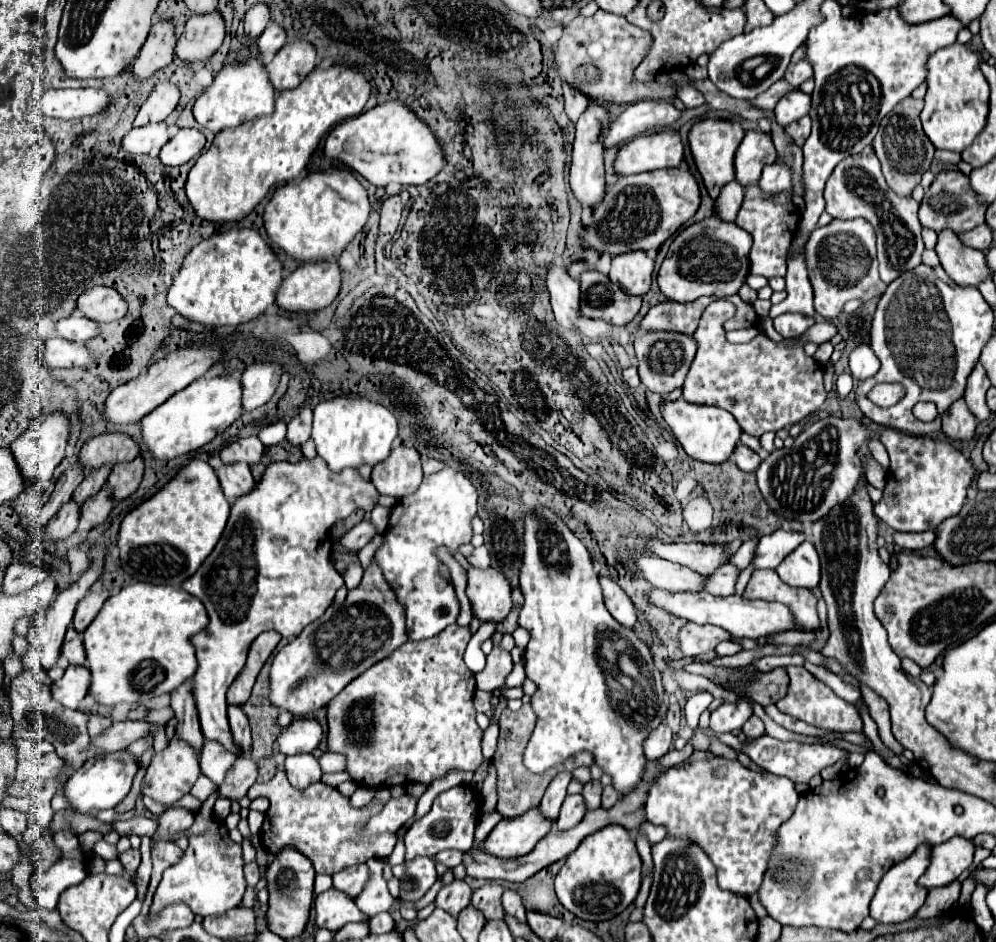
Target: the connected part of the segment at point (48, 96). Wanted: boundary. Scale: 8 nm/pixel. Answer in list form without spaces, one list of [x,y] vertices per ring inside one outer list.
[[[99,88],[79,90],[47,90],[39,100],[45,116],[73,120],[81,116],[93,116],[109,106],[109,98]]]

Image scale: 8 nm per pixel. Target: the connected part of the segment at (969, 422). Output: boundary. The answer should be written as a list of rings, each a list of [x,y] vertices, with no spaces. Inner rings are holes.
[[[957,400],[951,408],[943,414],[943,434],[951,440],[965,440],[969,442],[975,434],[977,420],[965,406],[965,400]]]

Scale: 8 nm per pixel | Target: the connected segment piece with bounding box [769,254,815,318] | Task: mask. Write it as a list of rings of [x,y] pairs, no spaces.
[[[803,254],[793,256],[787,260],[787,292],[789,296],[781,302],[775,304],[769,312],[771,318],[779,316],[779,314],[787,314],[787,312],[797,312],[803,316],[815,316],[815,308],[813,308],[813,288],[809,284],[807,278],[807,268],[805,268],[805,258]]]

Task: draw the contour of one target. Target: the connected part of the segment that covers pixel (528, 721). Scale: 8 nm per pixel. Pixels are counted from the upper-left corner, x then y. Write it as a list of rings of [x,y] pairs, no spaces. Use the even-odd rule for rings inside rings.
[[[523,704],[523,708],[519,712],[511,712],[509,708],[503,710],[501,718],[499,718],[499,728],[501,728],[501,734],[499,734],[499,742],[497,742],[497,750],[491,758],[491,764],[495,766],[497,770],[497,812],[503,816],[503,818],[517,818],[521,816],[523,812],[527,812],[529,808],[537,806],[543,798],[543,792],[547,790],[549,782],[563,770],[567,772],[573,772],[575,768],[579,766],[593,766],[593,756],[589,752],[579,752],[575,756],[571,756],[571,760],[567,760],[565,764],[541,774],[541,776],[535,776],[531,772],[527,772],[527,768],[523,766],[521,762],[521,756],[523,756],[523,750],[529,742],[529,736],[535,728],[535,712],[531,710],[531,704]]]

